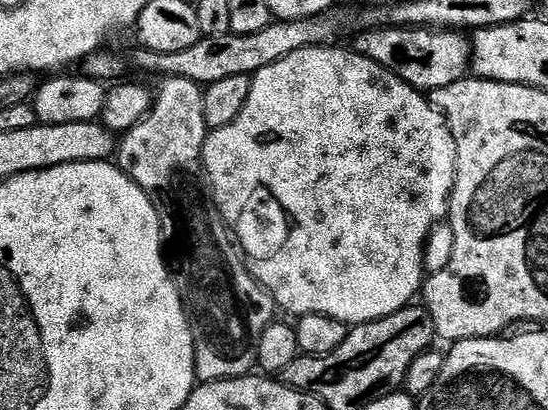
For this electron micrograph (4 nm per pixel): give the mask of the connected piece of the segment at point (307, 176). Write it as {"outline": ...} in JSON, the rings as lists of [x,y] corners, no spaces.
{"outline":[[[313,45],[309,49],[300,49],[283,59],[279,59],[279,63],[271,63],[271,67],[263,67],[259,72],[252,74],[251,95],[247,95],[247,103],[243,103],[243,111],[239,111],[239,115],[231,123],[227,123],[227,127],[219,127],[212,130],[205,139],[205,175],[208,184],[211,186],[211,197],[216,204],[217,210],[224,217],[226,226],[231,227],[232,236],[235,238],[236,244],[239,246],[242,254],[251,262],[253,276],[269,290],[274,302],[280,308],[282,305],[289,313],[297,313],[296,315],[318,313],[319,315],[327,315],[331,319],[344,321],[346,326],[352,327],[355,325],[365,325],[368,321],[378,321],[384,317],[395,315],[400,309],[407,309],[410,305],[414,304],[416,297],[413,296],[416,293],[418,296],[422,292],[423,282],[427,276],[427,268],[425,269],[425,244],[428,243],[429,236],[433,233],[433,228],[440,221],[442,224],[446,220],[449,211],[449,196],[453,193],[453,180],[457,178],[457,144],[453,138],[452,131],[449,130],[449,122],[445,120],[440,108],[437,108],[434,102],[432,105],[429,102],[432,100],[422,90],[411,87],[406,81],[399,79],[399,75],[387,71],[379,63],[367,59],[352,48],[349,48],[350,50],[333,48]]]}

